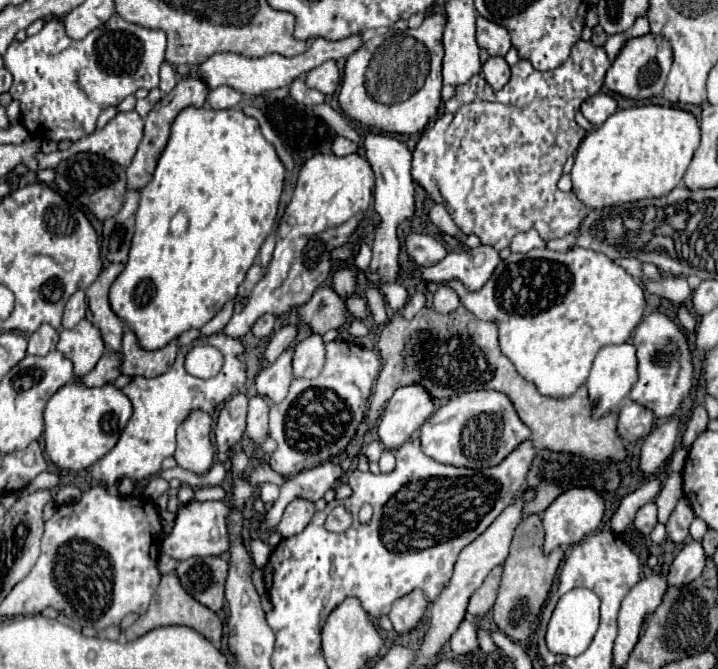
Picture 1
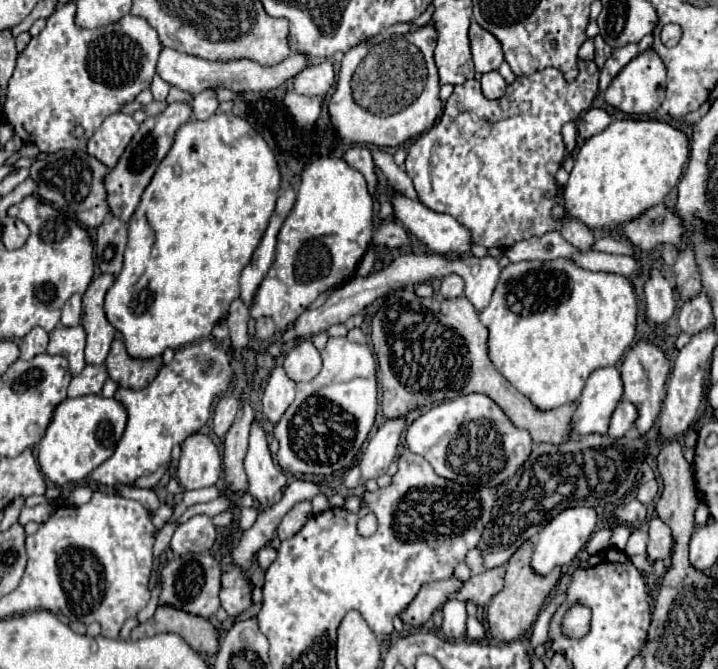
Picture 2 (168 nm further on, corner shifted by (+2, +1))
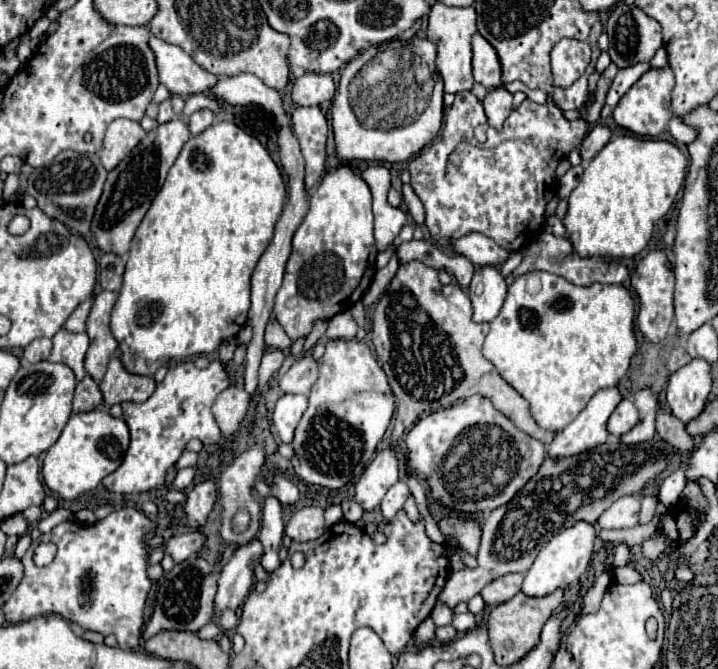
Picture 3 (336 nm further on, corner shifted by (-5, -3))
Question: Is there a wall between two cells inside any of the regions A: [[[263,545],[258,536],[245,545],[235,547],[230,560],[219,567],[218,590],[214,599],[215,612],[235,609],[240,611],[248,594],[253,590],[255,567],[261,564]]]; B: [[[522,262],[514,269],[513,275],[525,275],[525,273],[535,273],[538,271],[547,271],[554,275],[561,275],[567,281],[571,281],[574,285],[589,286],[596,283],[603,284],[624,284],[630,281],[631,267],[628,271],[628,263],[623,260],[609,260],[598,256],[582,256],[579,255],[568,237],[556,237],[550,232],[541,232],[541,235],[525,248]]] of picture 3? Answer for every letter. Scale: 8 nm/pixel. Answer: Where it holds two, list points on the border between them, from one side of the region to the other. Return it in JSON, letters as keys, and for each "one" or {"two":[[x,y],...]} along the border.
{"A":"one","B":"one"}

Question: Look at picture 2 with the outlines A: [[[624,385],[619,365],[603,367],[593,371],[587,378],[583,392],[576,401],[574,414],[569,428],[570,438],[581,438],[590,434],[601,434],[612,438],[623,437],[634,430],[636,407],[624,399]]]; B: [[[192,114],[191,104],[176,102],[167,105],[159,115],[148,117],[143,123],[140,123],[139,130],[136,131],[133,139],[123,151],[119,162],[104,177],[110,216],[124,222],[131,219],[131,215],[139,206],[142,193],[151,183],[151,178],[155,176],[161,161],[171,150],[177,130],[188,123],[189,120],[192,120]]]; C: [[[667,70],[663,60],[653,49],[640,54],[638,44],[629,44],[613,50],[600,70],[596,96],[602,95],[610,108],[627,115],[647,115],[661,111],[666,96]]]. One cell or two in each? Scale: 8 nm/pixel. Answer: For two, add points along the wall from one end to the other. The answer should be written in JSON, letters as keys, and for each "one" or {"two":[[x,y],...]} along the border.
{"A":{"two":[[623,397],[616,404],[610,415],[606,434]]},"B":"one","C":{"two":[[639,54],[612,79],[603,91],[603,94]]}}

